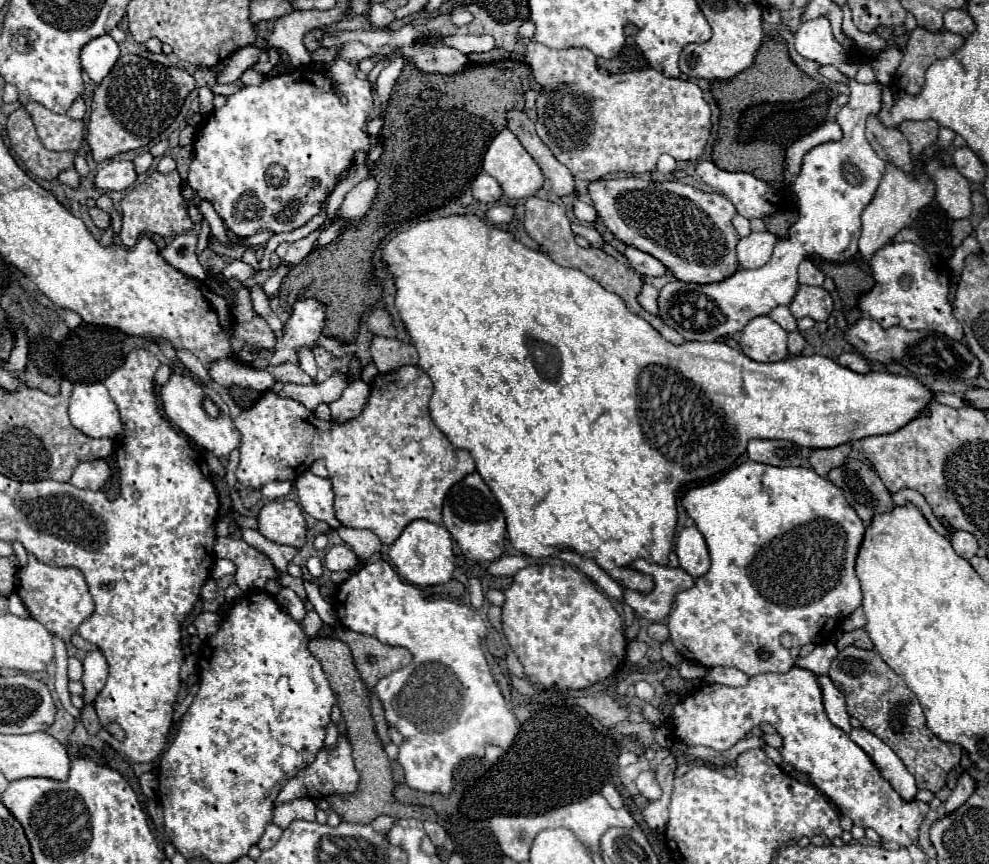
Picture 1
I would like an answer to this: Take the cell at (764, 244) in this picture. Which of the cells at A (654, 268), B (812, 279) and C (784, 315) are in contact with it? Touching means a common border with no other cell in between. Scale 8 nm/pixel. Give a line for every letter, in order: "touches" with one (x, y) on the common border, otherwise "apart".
A: apart
B: apart
C: apart

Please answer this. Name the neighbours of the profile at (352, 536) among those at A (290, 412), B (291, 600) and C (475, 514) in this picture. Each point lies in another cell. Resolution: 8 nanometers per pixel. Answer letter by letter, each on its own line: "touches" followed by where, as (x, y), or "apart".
A: touches (363, 528)
B: apart
C: apart

